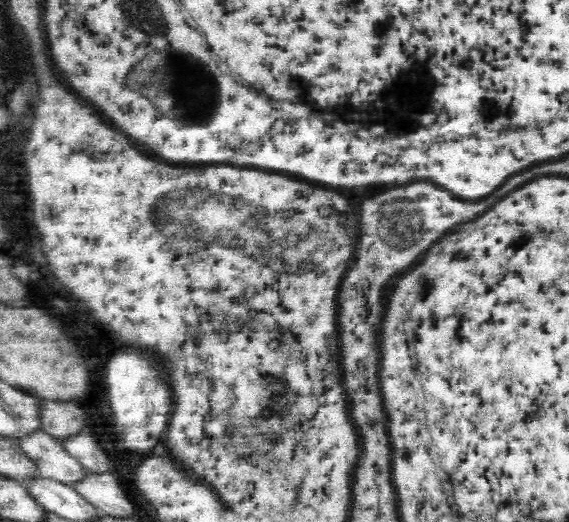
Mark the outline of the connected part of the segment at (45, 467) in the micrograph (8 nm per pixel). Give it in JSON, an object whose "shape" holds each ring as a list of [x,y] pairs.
{"shape":[[[43,430],[16,440],[25,455],[34,461],[41,478],[71,486],[85,477],[87,469],[64,450],[61,441]]]}

